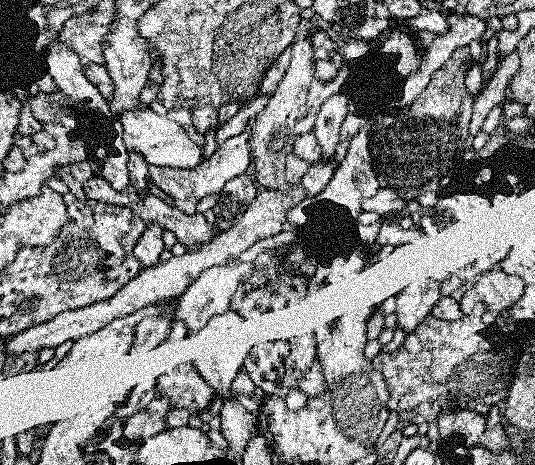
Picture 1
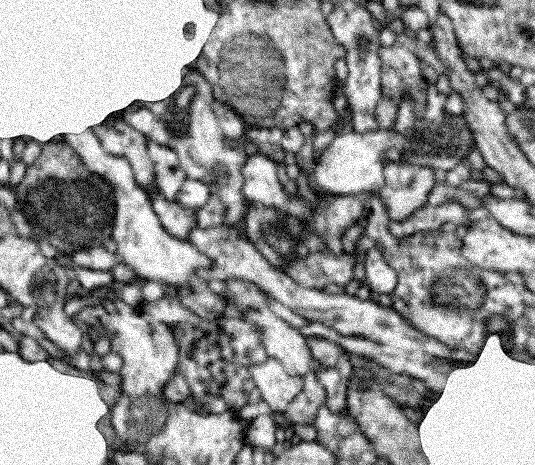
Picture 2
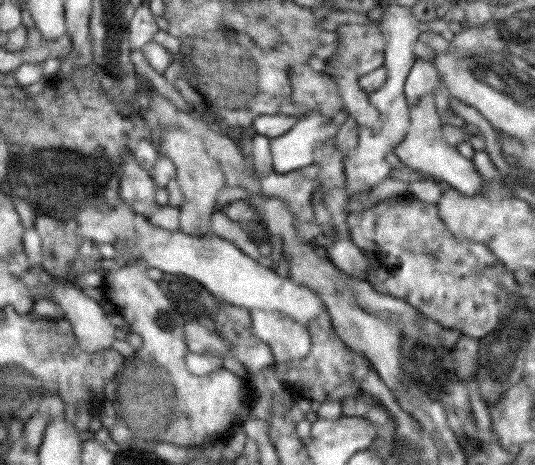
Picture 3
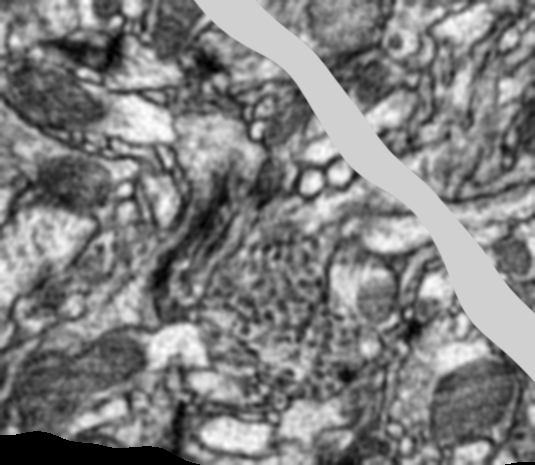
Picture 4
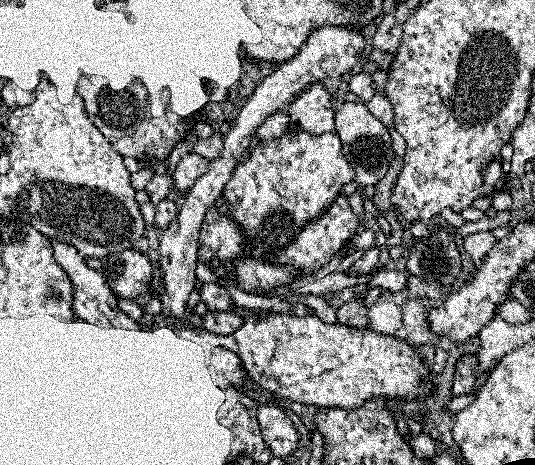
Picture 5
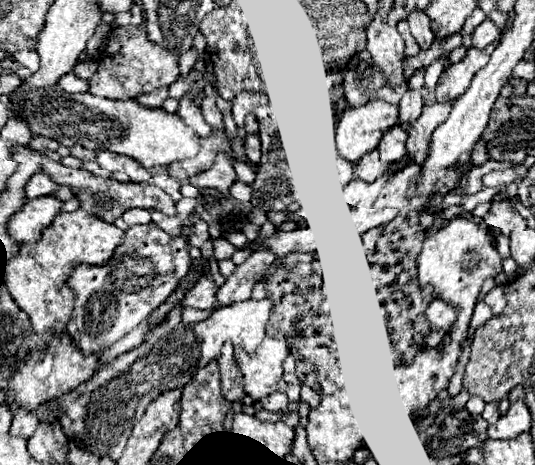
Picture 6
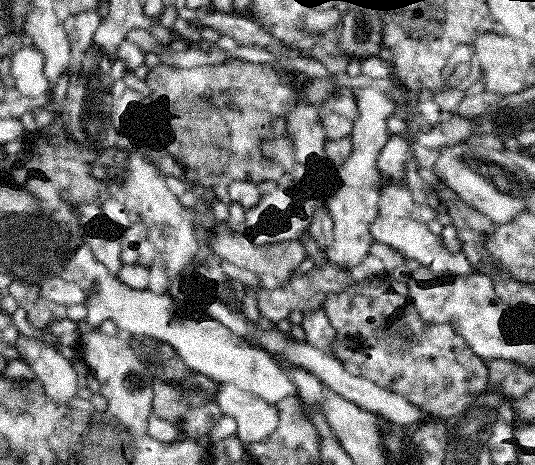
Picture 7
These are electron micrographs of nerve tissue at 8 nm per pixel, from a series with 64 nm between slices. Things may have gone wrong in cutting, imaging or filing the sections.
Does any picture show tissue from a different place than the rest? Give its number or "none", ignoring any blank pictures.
5

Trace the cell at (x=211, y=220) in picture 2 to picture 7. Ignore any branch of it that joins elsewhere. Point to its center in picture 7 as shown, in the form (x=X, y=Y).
(x=145, y=252)

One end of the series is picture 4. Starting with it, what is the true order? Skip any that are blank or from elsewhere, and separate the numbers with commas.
4, 6, 2, 1, 7, 3

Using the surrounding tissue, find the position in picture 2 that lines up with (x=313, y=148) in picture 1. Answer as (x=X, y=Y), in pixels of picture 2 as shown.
(x=186, y=193)

